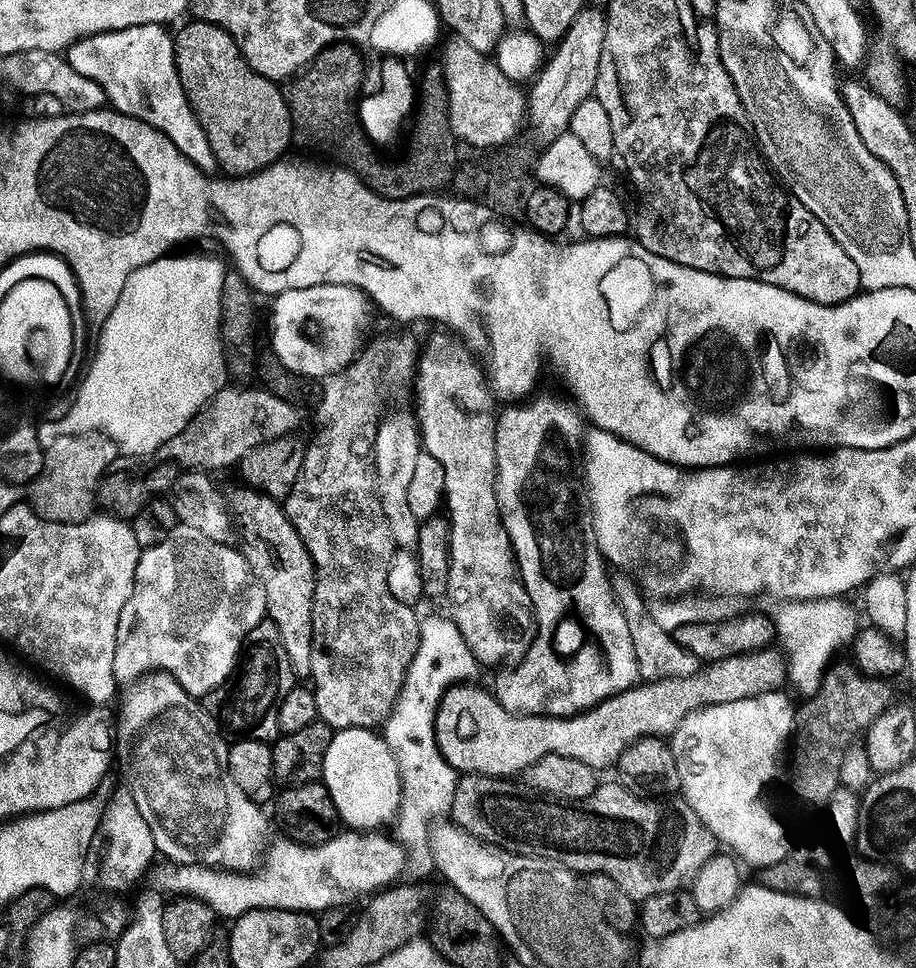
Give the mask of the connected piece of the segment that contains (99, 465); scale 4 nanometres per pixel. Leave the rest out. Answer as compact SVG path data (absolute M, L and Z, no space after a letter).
M101 432L59 436L45 447L42 474L30 488L32 507L47 520L63 524L81 524L97 511L96 500L98 504L100 485L115 465L112 463L115 462L116 456L118 457L116 443Z

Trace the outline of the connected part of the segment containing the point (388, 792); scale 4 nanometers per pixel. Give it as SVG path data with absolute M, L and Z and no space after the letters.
M370 728L333 731L320 774L341 825L352 830L380 830L385 827L383 824L395 821L401 794L398 762L379 731Z

